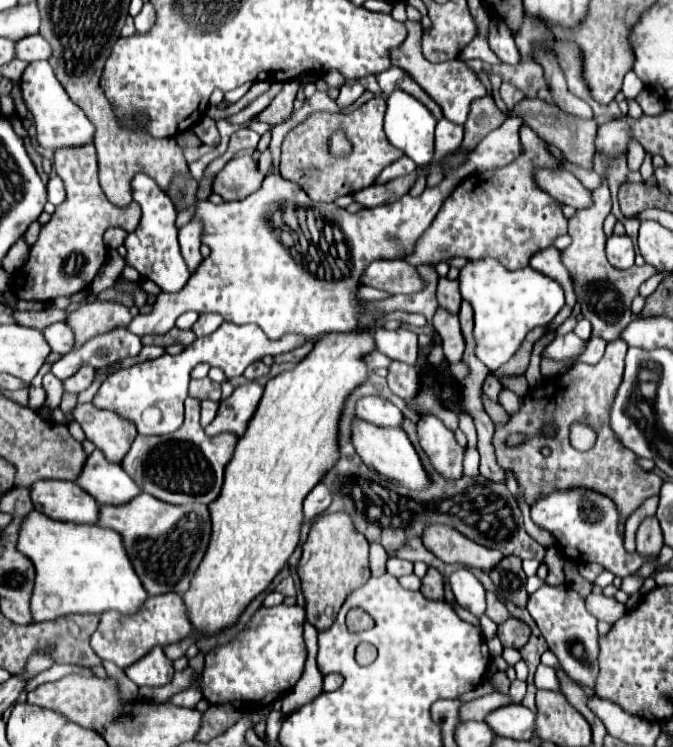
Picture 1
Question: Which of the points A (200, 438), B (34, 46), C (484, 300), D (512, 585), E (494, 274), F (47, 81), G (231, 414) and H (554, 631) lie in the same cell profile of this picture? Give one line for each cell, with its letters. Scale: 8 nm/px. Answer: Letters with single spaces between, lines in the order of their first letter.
A
B
C E
D
F
G
H

